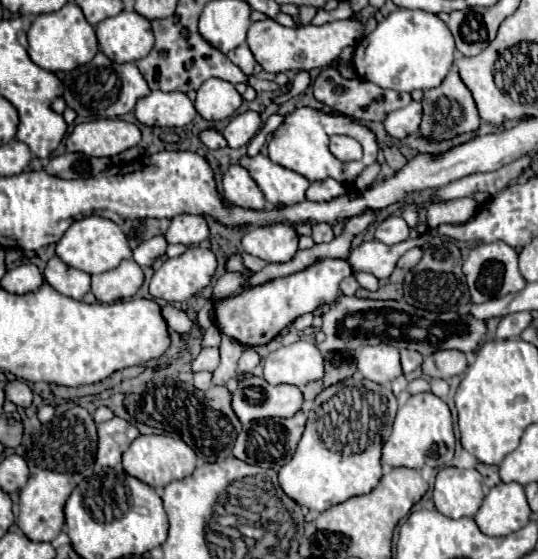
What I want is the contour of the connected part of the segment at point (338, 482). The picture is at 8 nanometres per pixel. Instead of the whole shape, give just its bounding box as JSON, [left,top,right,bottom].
[278,379,396,511]

